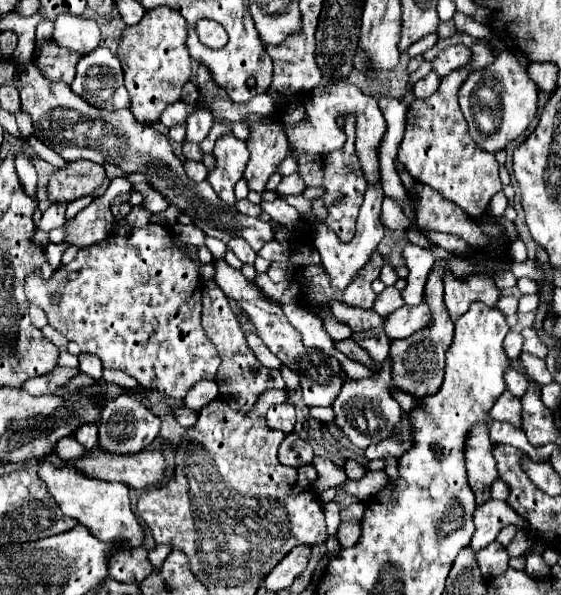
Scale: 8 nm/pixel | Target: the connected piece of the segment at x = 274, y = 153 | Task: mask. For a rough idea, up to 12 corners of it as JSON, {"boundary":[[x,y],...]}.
{"boundary":[[250,124],[244,178],[262,194],[288,154],[282,124]]}

